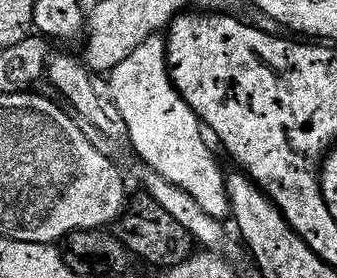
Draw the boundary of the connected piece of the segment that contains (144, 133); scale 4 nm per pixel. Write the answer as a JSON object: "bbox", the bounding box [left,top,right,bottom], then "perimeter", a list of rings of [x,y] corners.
{"bbox":[108,36,230,218],"perimeter":[[[161,36],[149,37],[128,59],[108,74],[112,99],[126,124],[126,137],[146,167],[158,172],[169,183],[182,188],[196,199],[208,215],[225,218],[230,211],[226,177],[214,158],[208,142],[202,138],[203,126],[190,105],[174,90],[166,70],[166,42]]]}

